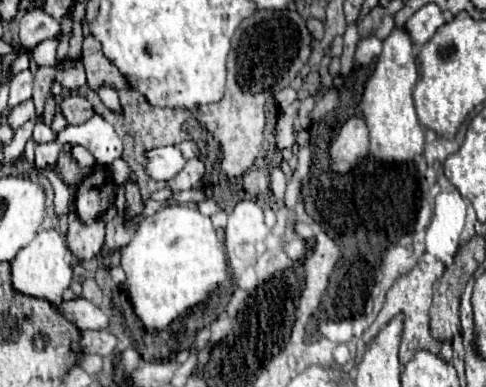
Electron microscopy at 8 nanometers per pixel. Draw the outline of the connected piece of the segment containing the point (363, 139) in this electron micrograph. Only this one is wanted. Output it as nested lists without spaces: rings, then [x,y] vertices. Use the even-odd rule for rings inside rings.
[[[358,116],[348,118],[330,148],[332,168],[336,172],[346,172],[346,168],[350,168],[354,160],[362,160],[362,156],[366,156],[368,152],[370,152],[370,140],[364,120]]]

